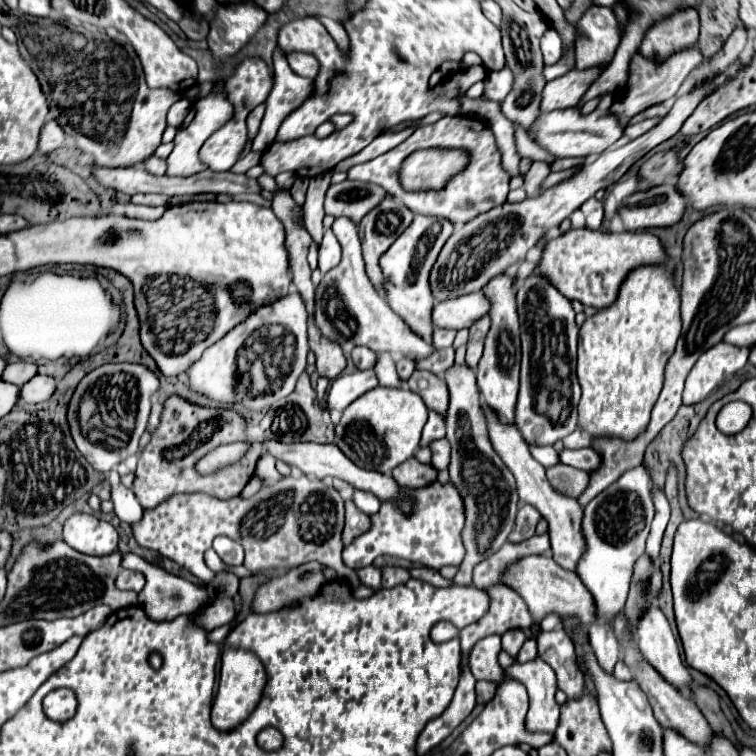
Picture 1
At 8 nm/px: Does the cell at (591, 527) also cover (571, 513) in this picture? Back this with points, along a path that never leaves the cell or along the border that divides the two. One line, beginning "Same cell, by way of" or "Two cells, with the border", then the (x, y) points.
Two cells, with the border (575, 571), (578, 561), (582, 558), (582, 553), (584, 553), (585, 551), (585, 539), (582, 535), (581, 528), (583, 519), (583, 508)

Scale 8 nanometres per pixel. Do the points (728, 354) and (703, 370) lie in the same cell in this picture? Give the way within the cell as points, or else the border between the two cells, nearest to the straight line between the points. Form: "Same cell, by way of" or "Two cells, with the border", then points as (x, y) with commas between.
Same cell, by way of (717, 368)

